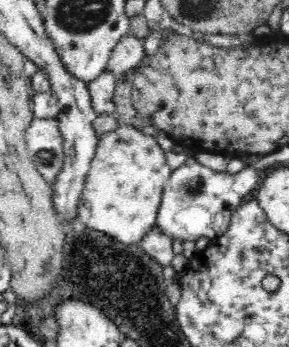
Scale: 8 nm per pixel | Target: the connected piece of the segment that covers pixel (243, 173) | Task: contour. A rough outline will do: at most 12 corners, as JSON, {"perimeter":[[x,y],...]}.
{"perimeter":[[188,154],[171,172],[156,224],[195,241],[227,232],[262,182],[247,164],[216,173]]}

